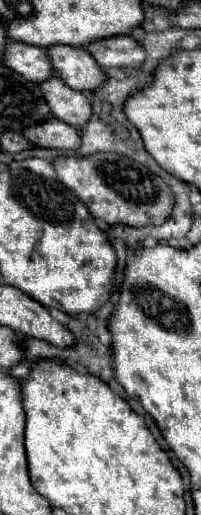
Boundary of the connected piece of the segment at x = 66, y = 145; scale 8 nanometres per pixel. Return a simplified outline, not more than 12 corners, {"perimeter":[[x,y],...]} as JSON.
{"perimeter":[[48,118],[22,136],[42,148],[78,148],[76,128]]}

